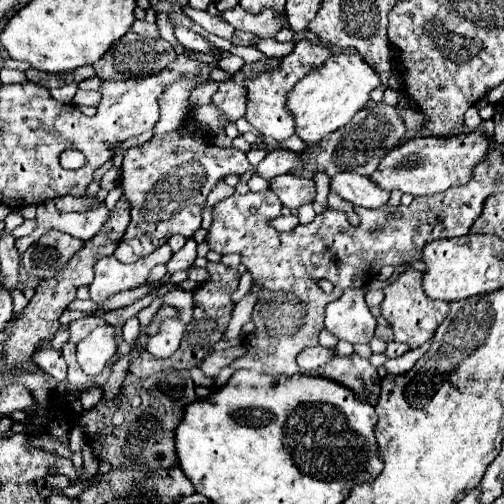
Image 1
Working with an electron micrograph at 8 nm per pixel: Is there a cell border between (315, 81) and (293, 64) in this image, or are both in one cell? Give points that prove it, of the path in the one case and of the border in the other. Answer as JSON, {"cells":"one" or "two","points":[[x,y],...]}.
{"cells":"two","points":[[295,133],[295,120],[286,106],[286,96],[304,76],[322,66],[328,59],[328,56],[331,56],[334,51]]}

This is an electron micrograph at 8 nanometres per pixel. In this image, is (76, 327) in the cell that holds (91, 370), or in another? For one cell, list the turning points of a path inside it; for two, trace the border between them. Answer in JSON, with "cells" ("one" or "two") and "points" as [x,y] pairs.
{"cells":"two","points":[[77,345],[81,341],[86,339],[95,330],[95,327],[107,325]]}

